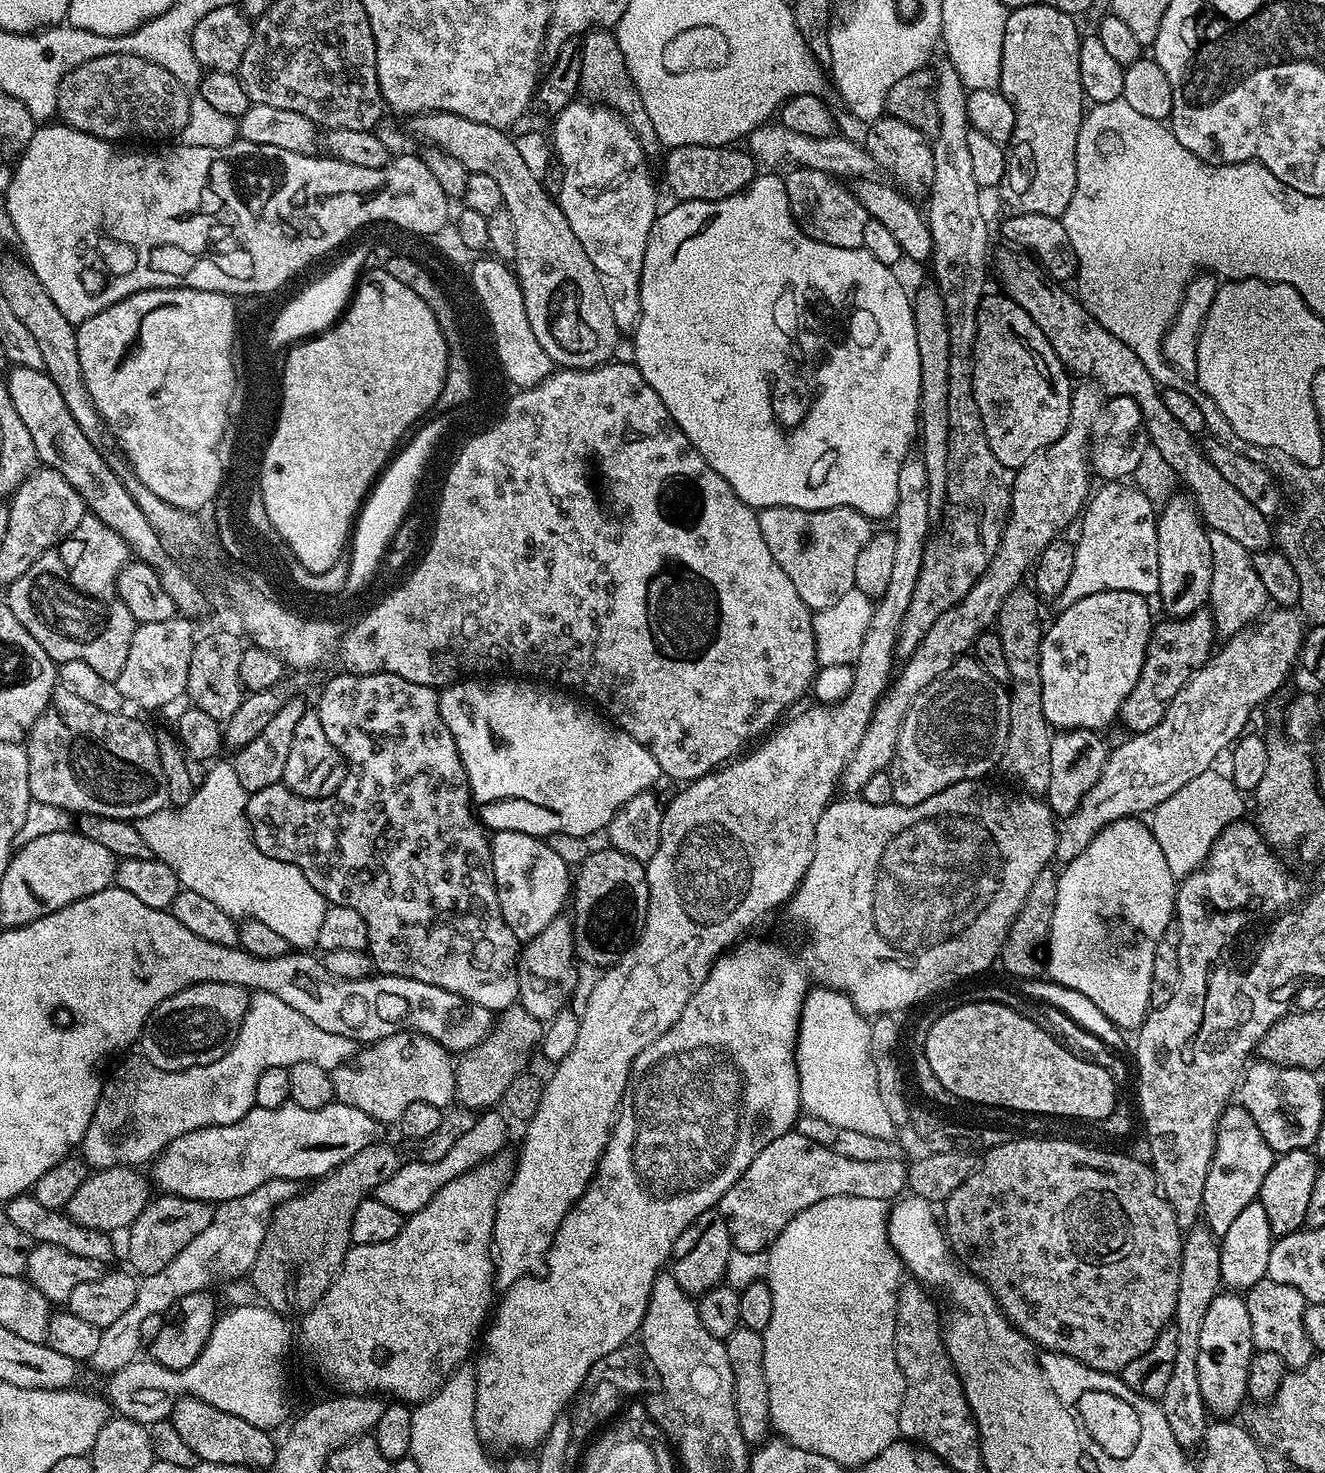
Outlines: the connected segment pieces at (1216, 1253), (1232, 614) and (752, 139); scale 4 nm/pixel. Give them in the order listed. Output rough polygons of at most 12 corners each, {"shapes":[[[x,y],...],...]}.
{"shapes":[[[1183,1237],[1176,1357],[1159,1400],[1170,1434],[1199,1449],[1210,1413],[1198,1386],[1198,1338],[1221,1291],[1220,1240]],[[1209,531],[1212,622],[1236,635],[1269,611],[1253,553]],[[779,124],[749,133],[764,167],[786,164],[840,178],[873,177],[865,147],[833,134],[806,136]]]}

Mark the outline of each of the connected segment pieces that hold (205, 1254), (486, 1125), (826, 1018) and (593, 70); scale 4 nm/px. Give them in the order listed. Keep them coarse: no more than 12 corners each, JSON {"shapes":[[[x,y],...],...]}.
{"shapes":[[[271,1180],[215,1205],[178,1258],[139,1281],[91,1363],[137,1359],[142,1318],[251,1273],[273,1212],[297,1195]],[[477,1115],[438,1162],[412,1158],[377,1186],[375,1200],[405,1218],[446,1182],[499,1157],[509,1117]],[[816,986],[798,1033],[800,1102],[846,1130],[892,1140],[871,1023]],[[612,30],[585,32],[580,89],[630,126],[644,155],[662,145]]]}

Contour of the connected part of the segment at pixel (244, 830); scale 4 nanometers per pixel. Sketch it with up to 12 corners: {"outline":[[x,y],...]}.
{"outline":[[232,763],[135,821],[183,887],[311,949],[329,905],[242,822]]}

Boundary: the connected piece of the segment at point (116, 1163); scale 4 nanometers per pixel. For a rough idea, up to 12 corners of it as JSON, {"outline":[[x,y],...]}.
{"outline":[[253,991],[218,1062],[135,1054],[103,1081],[78,1145],[96,1170],[147,1165],[233,1124],[266,1070],[335,1070],[357,1041]]}

